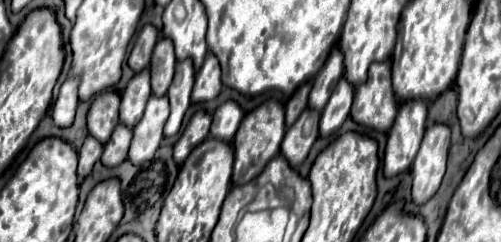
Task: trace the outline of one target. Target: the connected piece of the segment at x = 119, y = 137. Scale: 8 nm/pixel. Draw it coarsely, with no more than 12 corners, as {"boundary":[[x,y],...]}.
{"boundary":[[118,123],[104,143],[102,163],[120,165],[128,155],[132,129]]}

